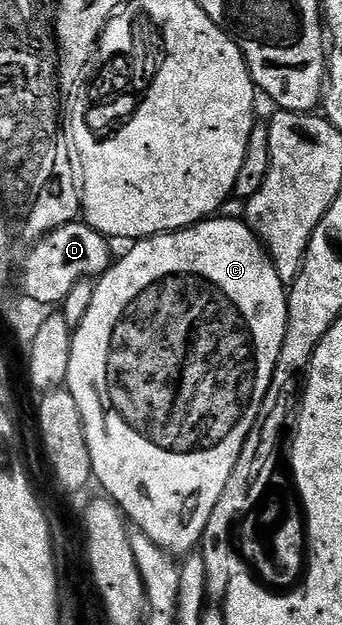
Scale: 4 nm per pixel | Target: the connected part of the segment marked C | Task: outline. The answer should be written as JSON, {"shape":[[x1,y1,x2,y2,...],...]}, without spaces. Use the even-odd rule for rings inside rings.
{"shape":[[216,215,211,219,201,221,199,225,189,225,188,228,177,229,174,233,158,233,155,237,145,237,137,240,133,245,136,246,121,261,119,258,115,263,109,265,108,270,105,273,101,273,96,281,96,290,94,291,94,299,90,302,90,311,86,311,82,323,75,326,72,335,70,371,68,372,66,388,68,392,74,395,74,399,78,403,78,411,82,415,84,434,86,435,86,443,88,444,90,459,92,460,93,478,97,482,100,480,101,487,108,492,105,494,120,506,120,512,124,514,125,518,131,524,142,527,142,531,146,531,146,535,150,535,150,539,154,539,154,543,158,543,158,547,162,547,173,555,187,555,199,546,202,535,206,531,206,523,210,523,210,511,214,511,214,503,218,503,218,495,222,495,222,491,226,487,226,479,230,479,230,471,234,471,234,463,238,463,238,455,242,455,242,447,246,443,246,435,250,435,250,427,254,427,256,417,260,414,262,399,270,387,272,376,274,375,274,367,278,363,278,355,282,351,282,339,286,339,288,289,282,283,282,279,278,279,278,271,274,267,272,258,268,256,264,242,260,240,255,230,244,219,235,221,234,219,222,219]]}

